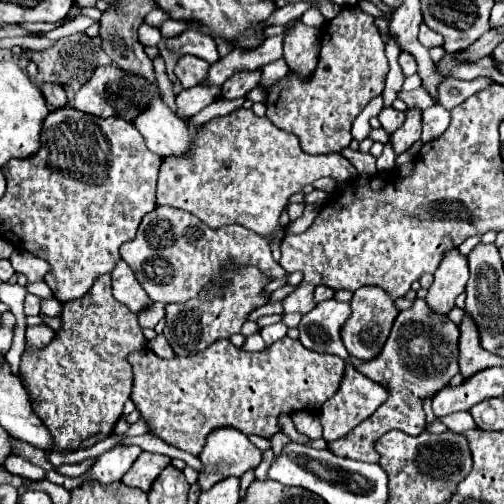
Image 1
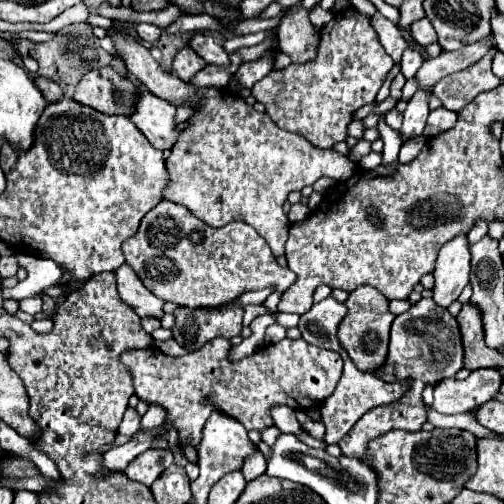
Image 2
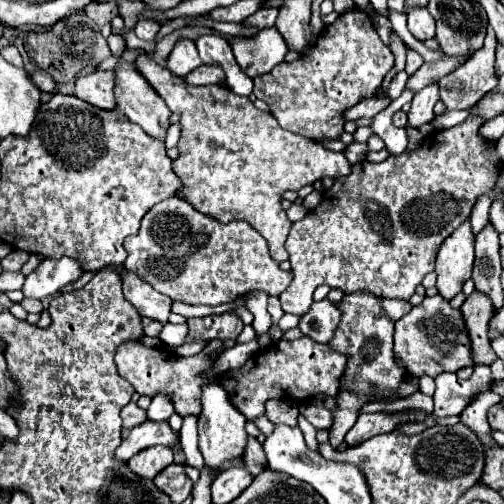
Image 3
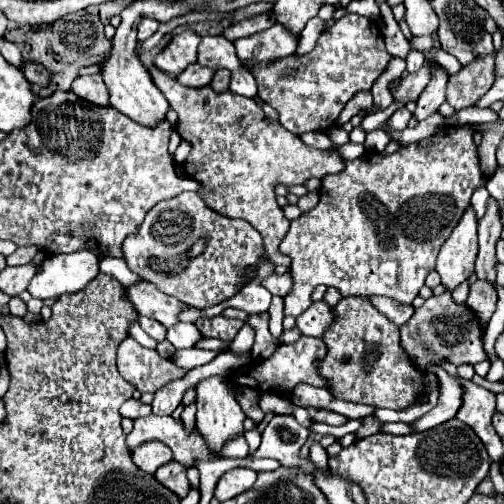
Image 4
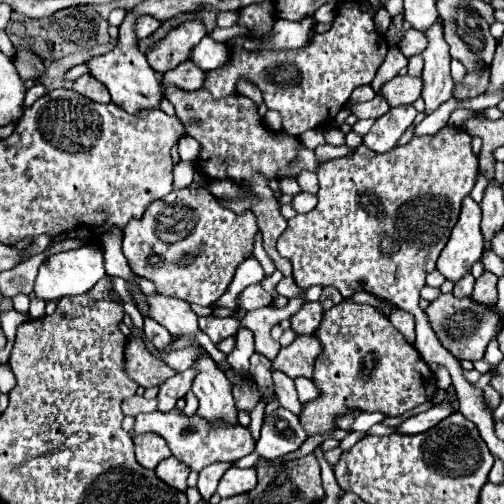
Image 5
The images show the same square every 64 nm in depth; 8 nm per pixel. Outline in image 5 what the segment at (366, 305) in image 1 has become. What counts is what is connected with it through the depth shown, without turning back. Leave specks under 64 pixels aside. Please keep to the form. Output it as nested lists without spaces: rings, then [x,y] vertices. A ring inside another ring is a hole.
[[[342,300],[324,312],[314,336],[322,344],[322,354],[316,358],[312,376],[320,396],[302,404],[302,412],[298,416],[308,438],[338,430],[338,416],[372,412],[402,416],[404,412],[430,402],[438,392],[436,376],[430,372],[416,348],[410,346],[390,320],[372,306]]]

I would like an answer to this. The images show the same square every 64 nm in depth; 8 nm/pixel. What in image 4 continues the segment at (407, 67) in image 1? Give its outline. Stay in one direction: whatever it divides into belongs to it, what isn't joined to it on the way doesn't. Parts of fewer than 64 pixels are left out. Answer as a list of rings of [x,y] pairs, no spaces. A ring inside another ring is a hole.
[[[410,50],[408,56],[406,56],[406,64],[408,64],[408,68],[406,68],[408,72],[418,72],[424,66],[424,54]]]

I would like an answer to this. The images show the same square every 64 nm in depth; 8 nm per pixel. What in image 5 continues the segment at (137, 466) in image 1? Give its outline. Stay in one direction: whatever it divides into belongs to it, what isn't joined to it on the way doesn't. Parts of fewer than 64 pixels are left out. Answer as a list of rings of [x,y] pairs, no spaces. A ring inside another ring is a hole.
[[[152,432],[134,436],[134,448],[136,448],[136,460],[144,468],[150,468],[150,470],[154,470],[158,466],[158,462],[162,462],[164,458],[172,456],[166,440]]]

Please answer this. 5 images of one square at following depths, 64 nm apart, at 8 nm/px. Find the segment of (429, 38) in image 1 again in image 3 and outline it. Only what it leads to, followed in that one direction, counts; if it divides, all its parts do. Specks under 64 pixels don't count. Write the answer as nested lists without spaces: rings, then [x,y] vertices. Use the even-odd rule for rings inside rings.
[[[412,6],[408,10],[408,30],[414,34],[418,40],[428,40],[434,38],[436,32],[436,20],[430,16],[426,6]]]

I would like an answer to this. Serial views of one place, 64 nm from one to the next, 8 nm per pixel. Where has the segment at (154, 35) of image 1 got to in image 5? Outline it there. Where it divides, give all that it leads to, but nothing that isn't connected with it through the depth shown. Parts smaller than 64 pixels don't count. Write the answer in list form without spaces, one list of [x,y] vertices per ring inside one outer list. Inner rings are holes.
[[[138,16],[136,18],[136,22],[134,22],[134,32],[136,32],[136,36],[138,38],[146,38],[146,36],[150,36],[156,28],[160,26],[160,22],[154,18],[154,16]]]

